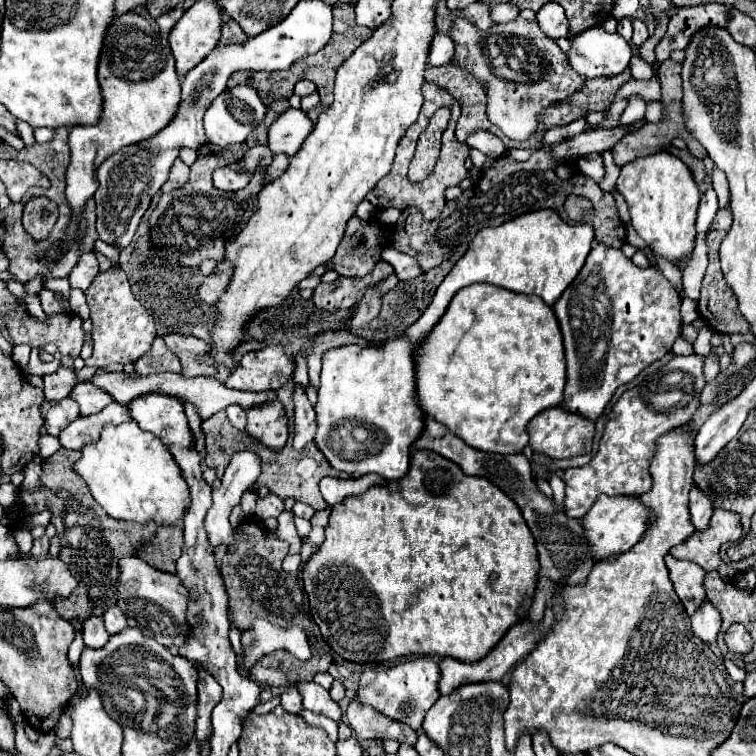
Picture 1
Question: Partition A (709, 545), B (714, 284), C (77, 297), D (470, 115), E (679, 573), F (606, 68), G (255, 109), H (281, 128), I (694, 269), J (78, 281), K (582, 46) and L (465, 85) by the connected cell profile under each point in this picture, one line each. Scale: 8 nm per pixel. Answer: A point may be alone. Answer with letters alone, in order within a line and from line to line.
A
B
C
D L
E
F K
G
H
I
J

